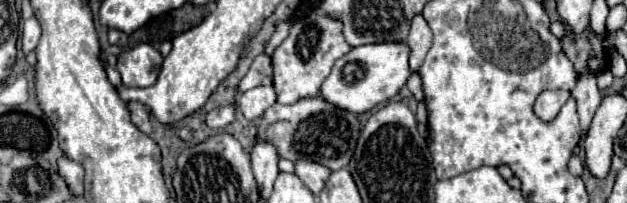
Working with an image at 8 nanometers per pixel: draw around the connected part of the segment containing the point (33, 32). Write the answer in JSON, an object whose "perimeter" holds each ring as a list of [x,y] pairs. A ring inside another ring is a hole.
{"perimeter":[[[34,16],[24,22],[24,30],[22,30],[22,52],[24,52],[24,56],[38,46],[40,32],[42,32],[40,24],[38,24],[38,20]]]}

